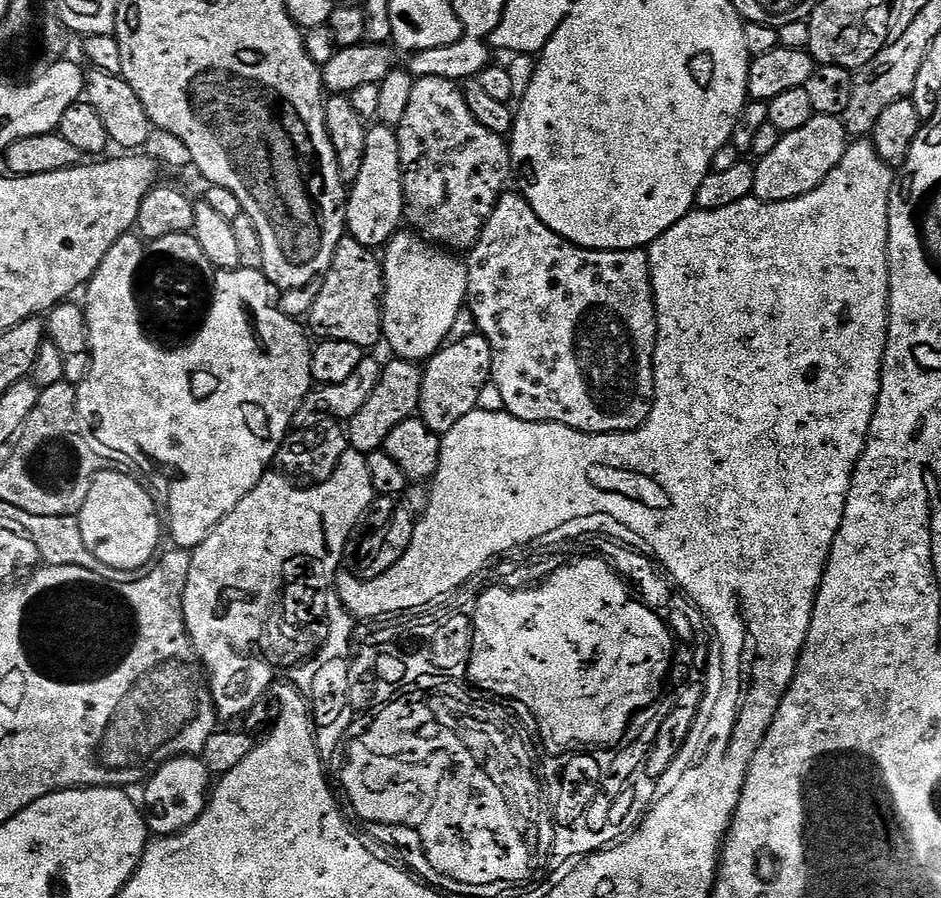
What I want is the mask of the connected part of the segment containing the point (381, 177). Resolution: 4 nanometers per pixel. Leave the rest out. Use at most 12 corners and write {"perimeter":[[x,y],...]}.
{"perimeter":[[389,125],[369,129],[347,231],[369,250],[406,220],[406,165]]}

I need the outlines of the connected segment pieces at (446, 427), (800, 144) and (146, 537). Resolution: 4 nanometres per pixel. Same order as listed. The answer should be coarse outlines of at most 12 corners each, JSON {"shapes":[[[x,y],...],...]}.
{"shapes":[[[479,334],[427,361],[422,418],[446,434],[494,376]],[[813,116],[759,157],[755,199],[810,194],[840,165],[850,133]],[[98,473],[79,517],[100,566],[144,570],[160,548],[152,496]]]}

